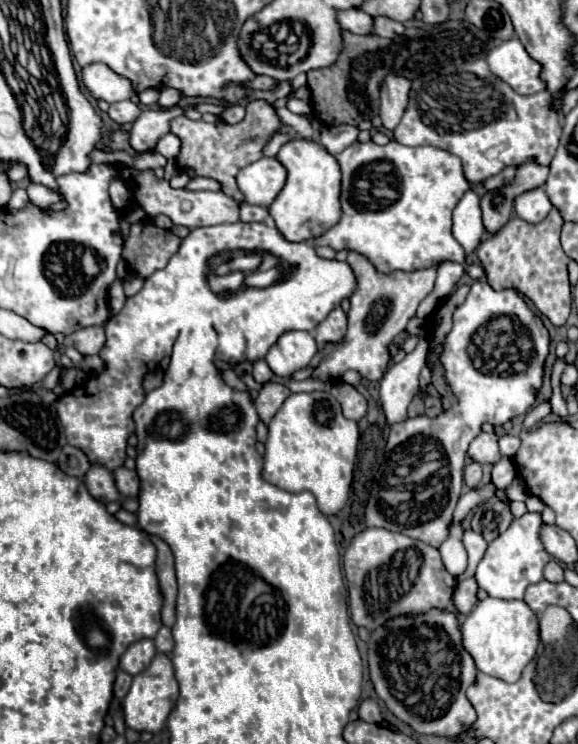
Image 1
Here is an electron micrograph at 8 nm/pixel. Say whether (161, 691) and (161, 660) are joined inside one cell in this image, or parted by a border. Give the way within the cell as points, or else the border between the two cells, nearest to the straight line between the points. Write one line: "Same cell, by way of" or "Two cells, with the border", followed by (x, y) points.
Same cell, by way of (163, 690)

